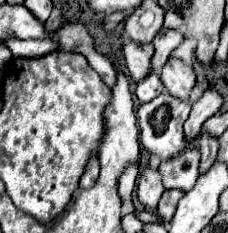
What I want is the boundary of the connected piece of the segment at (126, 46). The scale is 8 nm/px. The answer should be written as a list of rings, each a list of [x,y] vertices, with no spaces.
[[[123,38],[123,58],[125,58],[125,66],[129,76],[139,82],[141,78],[147,76],[147,72],[151,70],[151,54],[153,54],[153,44],[135,44],[129,38]]]

